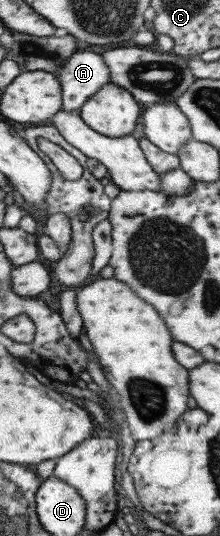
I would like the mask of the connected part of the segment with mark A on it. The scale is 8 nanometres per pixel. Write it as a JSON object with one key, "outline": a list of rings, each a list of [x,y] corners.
{"outline":[[[75,51],[57,73],[63,82],[63,109],[81,114],[84,104],[105,84],[113,84],[113,73],[102,54]]]}

